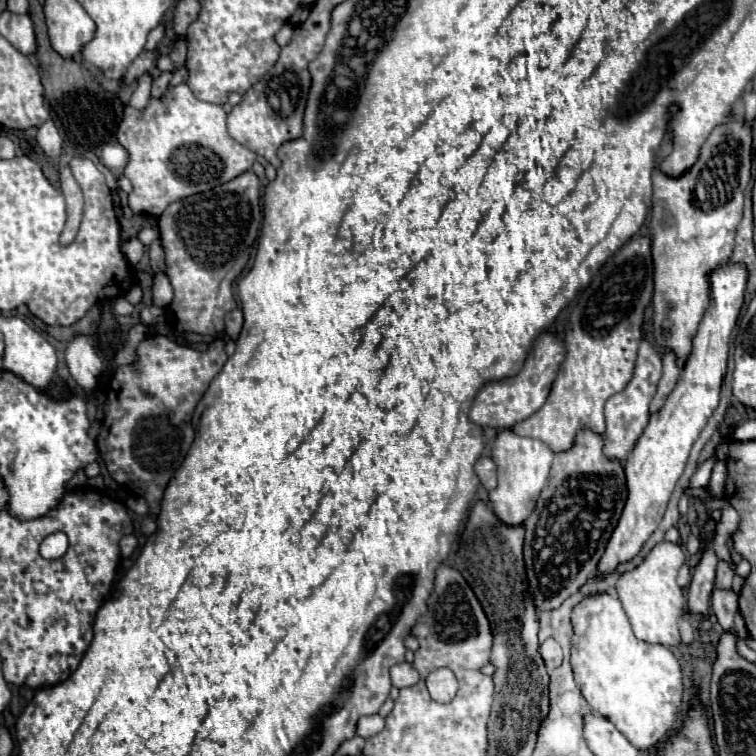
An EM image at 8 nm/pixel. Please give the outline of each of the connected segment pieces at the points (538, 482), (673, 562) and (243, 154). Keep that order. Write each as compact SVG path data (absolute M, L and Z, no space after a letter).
M503 429L493 445L493 461L499 467L499 485L489 491L489 501L497 519L509 527L519 527L533 513L539 493L547 483L553 453L545 443L529 437L513 435L511 429Z
M661 541L651 549L651 553L643 559L639 567L619 577L617 581L619 601L633 625L637 639L665 647L675 647L681 643L679 619L687 611L687 601L683 589L677 585L677 573L683 563L685 563L683 549L675 543Z
M187 83L167 89L161 99L151 99L143 111L127 105L117 141L129 153L125 177L133 185L129 207L134 214L157 217L167 205L223 185L255 163L255 153L229 135L223 107L199 101Z

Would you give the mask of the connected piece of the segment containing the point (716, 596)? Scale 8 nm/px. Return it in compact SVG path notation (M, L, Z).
M715 587L711 597L711 609L723 629L733 629L733 617L737 613L737 593L733 589Z

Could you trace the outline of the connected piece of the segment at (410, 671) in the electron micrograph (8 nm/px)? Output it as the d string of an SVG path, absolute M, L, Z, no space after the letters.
M399 663L399 665L393 665L393 667L391 667L391 683L393 683L397 689L417 685L419 679L421 679L419 673L417 673L409 663Z

